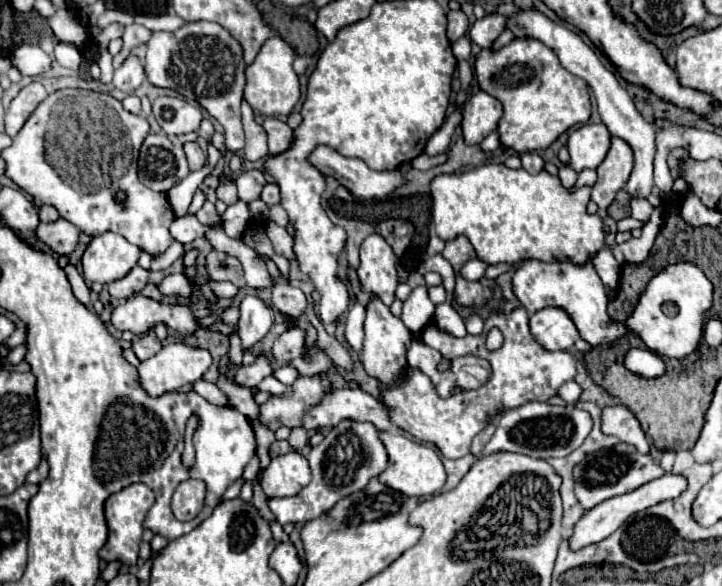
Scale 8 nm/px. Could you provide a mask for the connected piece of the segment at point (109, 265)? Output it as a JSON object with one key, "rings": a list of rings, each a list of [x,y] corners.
{"rings":[[[108,233],[94,237],[84,251],[84,279],[98,283],[112,283],[128,275],[138,265],[140,249],[128,243],[122,235]]]}

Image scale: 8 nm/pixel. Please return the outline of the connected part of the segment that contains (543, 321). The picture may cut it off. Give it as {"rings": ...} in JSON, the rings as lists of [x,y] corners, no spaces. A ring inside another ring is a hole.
{"rings":[[[544,307],[530,315],[530,329],[536,341],[550,351],[568,351],[580,337],[574,321],[560,307]]]}

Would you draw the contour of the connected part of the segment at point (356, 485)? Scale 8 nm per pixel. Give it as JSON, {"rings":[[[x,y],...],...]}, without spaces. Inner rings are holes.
{"rings":[[[344,419],[336,427],[328,429],[322,443],[310,449],[308,463],[312,469],[312,481],[294,497],[274,497],[268,499],[270,511],[276,515],[278,523],[306,523],[310,519],[320,517],[328,509],[336,505],[338,499],[348,497],[356,491],[362,491],[370,477],[380,475],[388,463],[386,447],[380,441],[380,431],[370,423]]]}

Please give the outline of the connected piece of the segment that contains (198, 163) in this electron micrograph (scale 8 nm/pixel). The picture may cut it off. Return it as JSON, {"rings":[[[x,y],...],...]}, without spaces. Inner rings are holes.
{"rings":[[[186,143],[186,145],[184,145],[184,151],[186,151],[186,157],[188,157],[190,171],[198,171],[200,167],[204,167],[204,163],[206,163],[206,153],[200,149],[198,143]]]}

